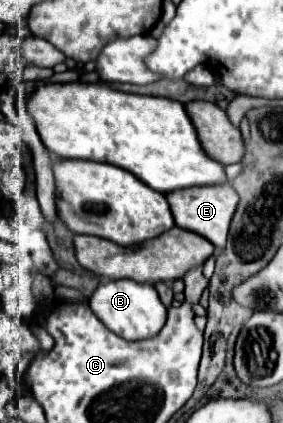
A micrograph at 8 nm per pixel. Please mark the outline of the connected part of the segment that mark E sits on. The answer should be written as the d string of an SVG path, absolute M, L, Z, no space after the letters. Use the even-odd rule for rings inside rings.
M222 184L222 186L202 186L198 190L176 190L174 194L166 194L170 210L174 214L176 226L190 230L190 232L198 232L200 236L208 238L216 248L222 250L222 246L226 246L226 238L228 238L228 230L230 230L230 222L234 218L234 210L238 206L238 192L230 186L230 184Z

